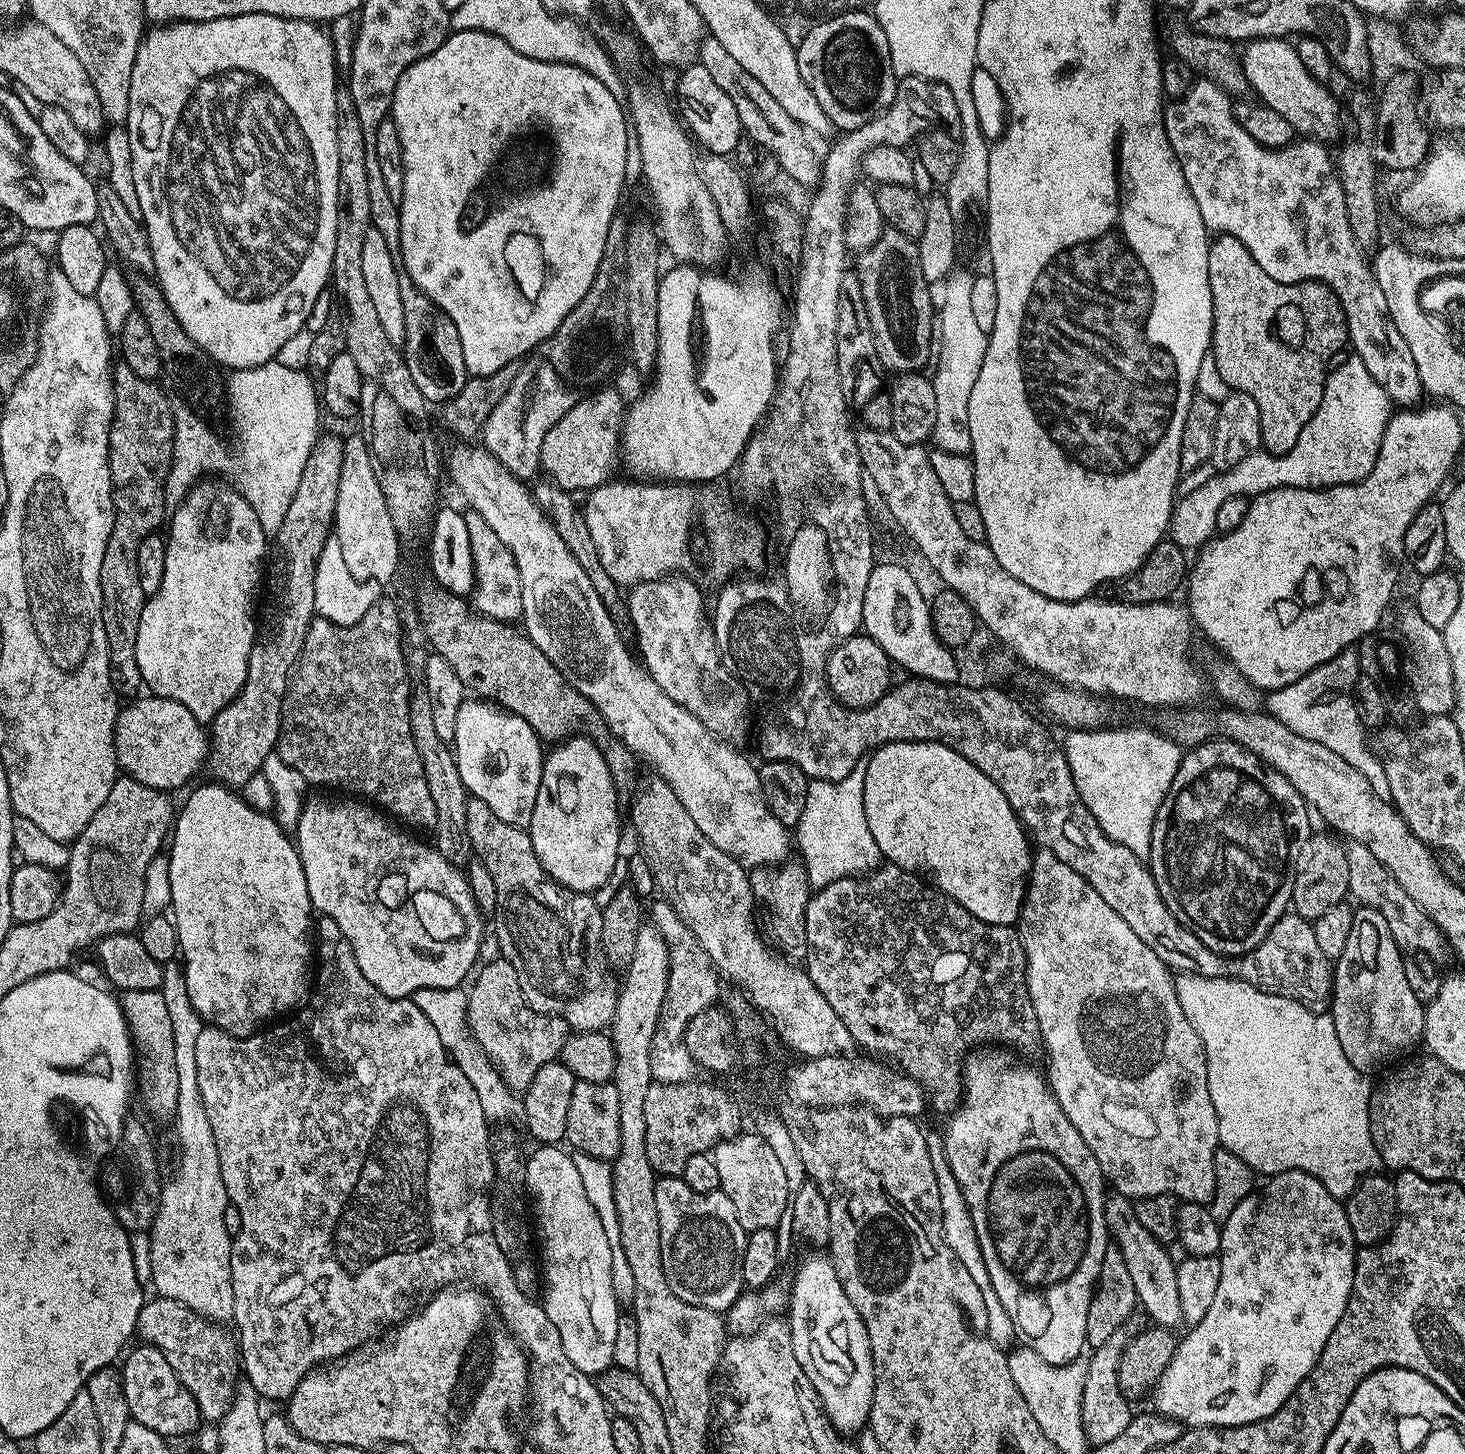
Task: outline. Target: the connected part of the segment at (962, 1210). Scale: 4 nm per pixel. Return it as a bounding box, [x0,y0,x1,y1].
[928,1135,1018,1349]

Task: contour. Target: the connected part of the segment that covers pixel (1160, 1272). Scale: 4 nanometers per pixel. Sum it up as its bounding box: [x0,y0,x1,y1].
[1104,1195,1184,1329]

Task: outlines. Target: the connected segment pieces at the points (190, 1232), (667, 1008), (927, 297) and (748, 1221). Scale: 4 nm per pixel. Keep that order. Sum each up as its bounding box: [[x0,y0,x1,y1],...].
[[150,970,234,1322],[650,899,721,1084],[854,228,934,374],[710,1130,790,1232]]

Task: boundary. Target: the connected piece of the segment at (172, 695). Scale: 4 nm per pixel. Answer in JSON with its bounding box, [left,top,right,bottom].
[136,478,270,722]

